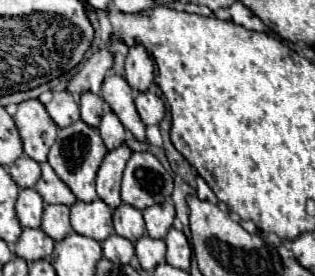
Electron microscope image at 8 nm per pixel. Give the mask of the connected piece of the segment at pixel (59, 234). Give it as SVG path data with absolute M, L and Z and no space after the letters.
M45 206L43 212L43 224L41 230L53 238L55 242L63 240L67 234L71 234L71 224L69 224L69 208L67 206Z

